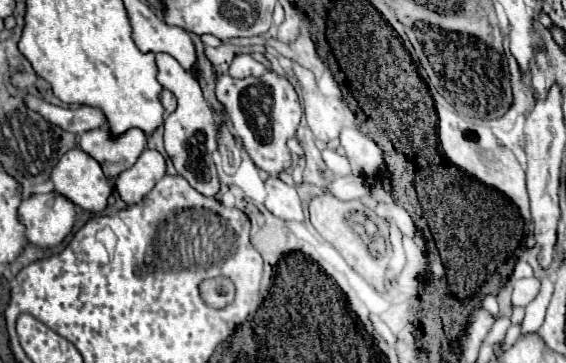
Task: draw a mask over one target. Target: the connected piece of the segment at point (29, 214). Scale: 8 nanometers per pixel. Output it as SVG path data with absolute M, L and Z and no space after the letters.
M50 191L22 201L18 221L26 227L26 241L40 249L56 247L74 225L76 207L62 195Z

